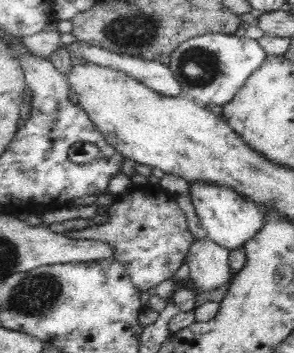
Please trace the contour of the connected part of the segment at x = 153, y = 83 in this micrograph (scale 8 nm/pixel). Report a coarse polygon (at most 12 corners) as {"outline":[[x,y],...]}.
{"outline":[[84,42],[63,46],[70,56],[123,70],[165,96],[183,95],[159,61],[120,55]]}

